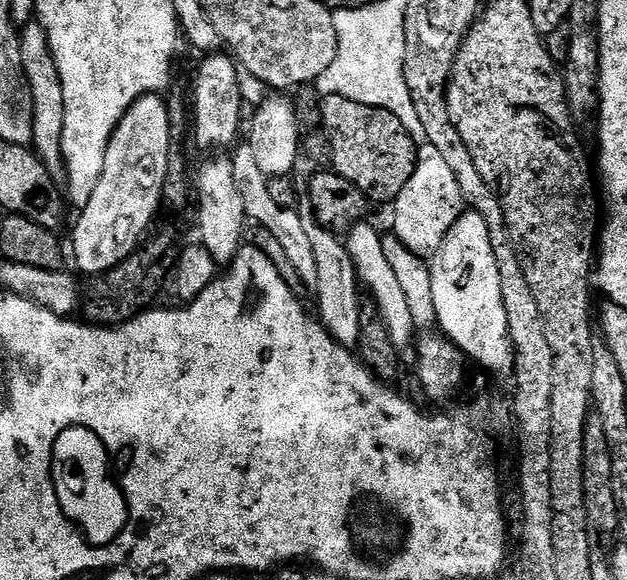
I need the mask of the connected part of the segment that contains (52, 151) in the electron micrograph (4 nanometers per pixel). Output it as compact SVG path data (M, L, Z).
M33 21L23 28L20 34L20 48L22 49L22 69L28 78L30 93L34 101L34 150L50 169L63 168L64 102L62 101L62 77L58 77L58 64L54 61L54 49L50 47L48 35L40 22Z

